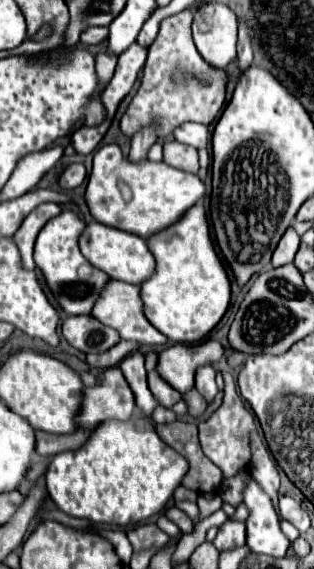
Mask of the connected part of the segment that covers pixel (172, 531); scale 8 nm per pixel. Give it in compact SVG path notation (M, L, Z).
M160 515L158 520L156 521L156 524L170 537L176 537L180 533L178 526L170 521L165 515Z

